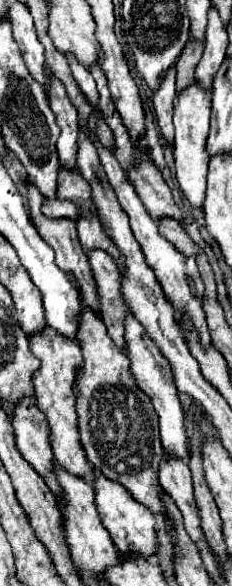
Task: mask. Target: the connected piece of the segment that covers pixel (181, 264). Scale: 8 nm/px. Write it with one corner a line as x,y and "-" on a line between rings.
98,148
98,158
100,158
100,164
118,196
118,202
122,206
122,210
128,214
130,218
130,228
140,244
140,248
144,248
144,256
146,256
146,262
150,264
150,268
154,270
156,274
156,280
158,284
162,284
162,292
166,292
166,298
170,300
170,304
174,304
174,316
176,320
182,320
182,312
186,312
186,316
190,316
190,320
194,320
194,324
198,324
198,336
202,336
202,344
210,344
210,332
206,328
206,318
204,318
204,310
202,310
202,302
198,300
198,296
194,296
192,288
190,288
190,277
195,282
196,291
200,294
204,292
204,284
201,279
198,266
194,260
190,260
190,256
182,256
168,240
164,240
158,232
158,226
156,222
150,218
150,214
144,210
140,198
136,196
132,184
126,180
124,176
124,170
120,166
120,162
116,160
114,152
110,152
108,148

